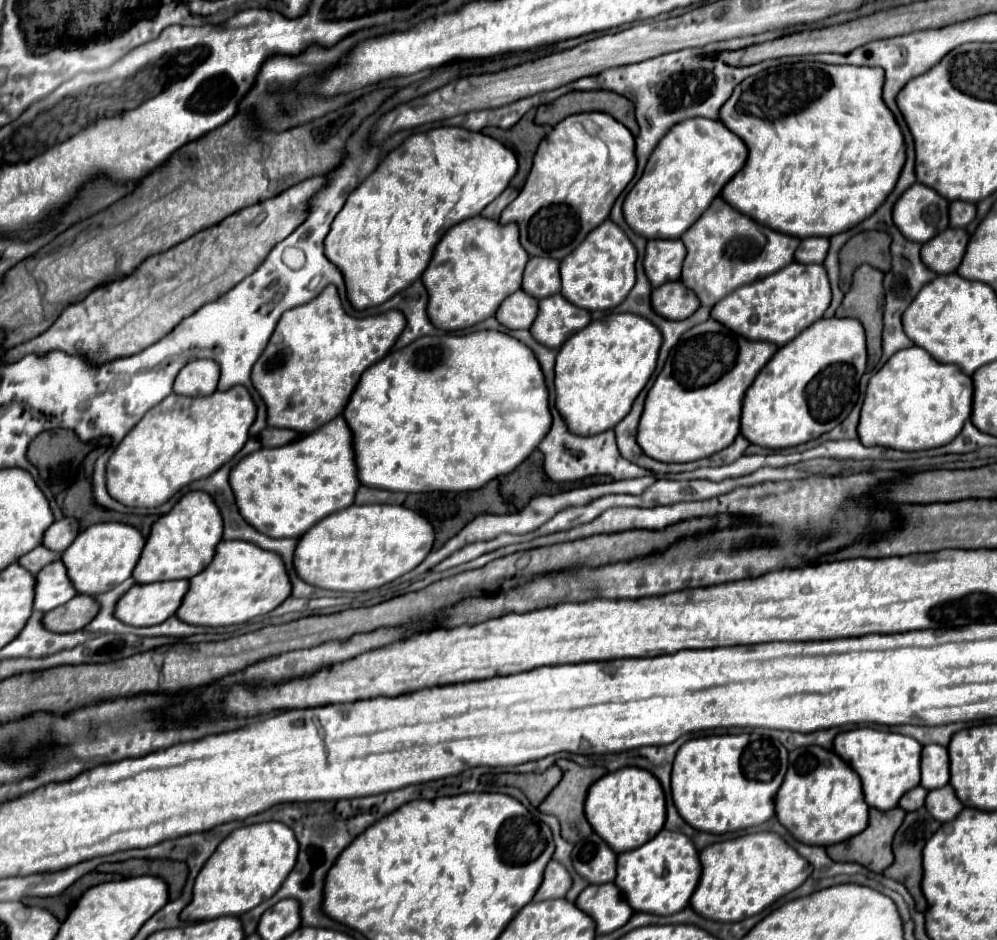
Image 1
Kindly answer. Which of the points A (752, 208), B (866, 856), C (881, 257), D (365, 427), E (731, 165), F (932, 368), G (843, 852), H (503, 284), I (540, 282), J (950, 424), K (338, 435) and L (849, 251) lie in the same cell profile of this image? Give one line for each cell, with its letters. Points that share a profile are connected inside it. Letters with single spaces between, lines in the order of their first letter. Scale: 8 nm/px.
A
B G
C L
D
E
F J
H
I
K

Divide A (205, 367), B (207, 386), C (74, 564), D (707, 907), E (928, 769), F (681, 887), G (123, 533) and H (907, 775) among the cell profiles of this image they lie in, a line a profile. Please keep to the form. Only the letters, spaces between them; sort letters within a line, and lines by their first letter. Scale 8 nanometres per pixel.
A B
C G
D
E
F
H

